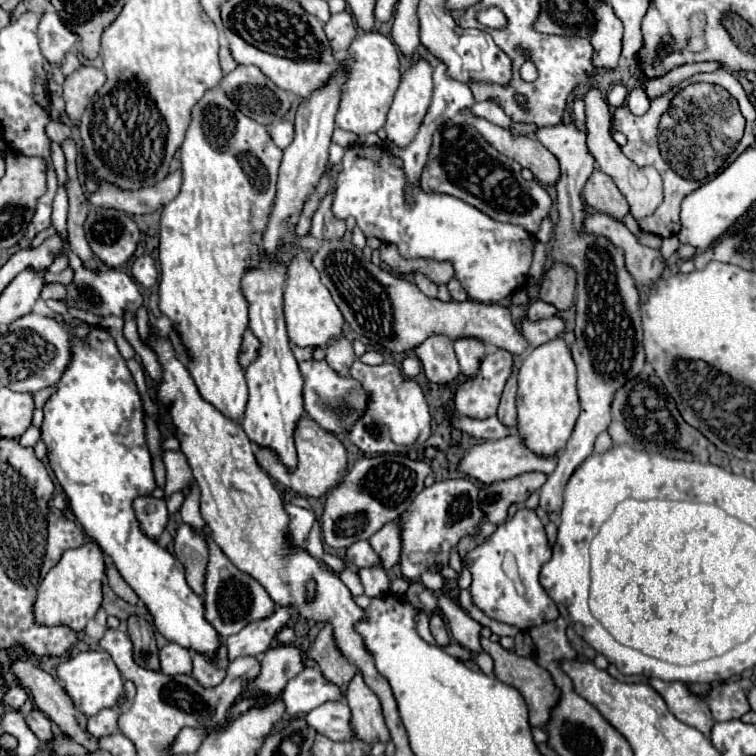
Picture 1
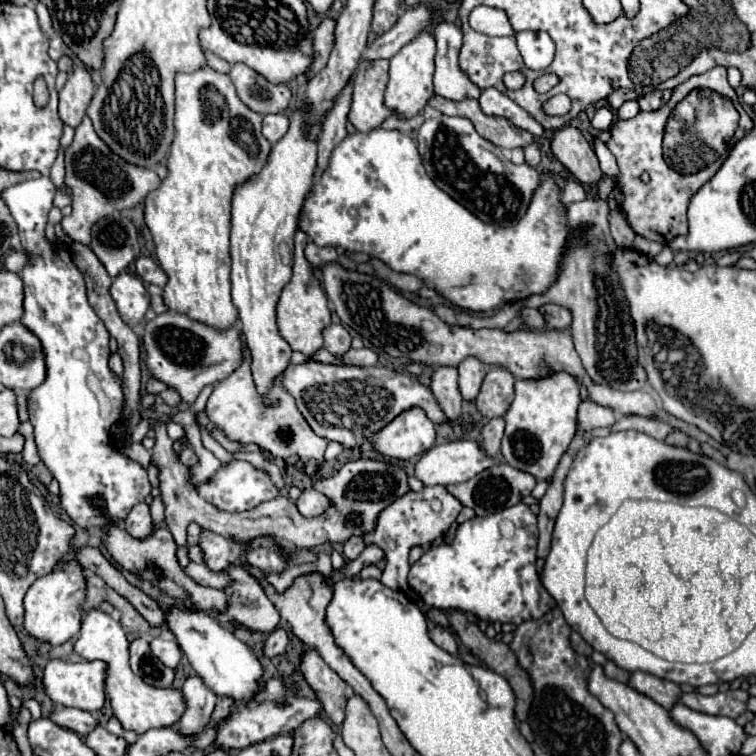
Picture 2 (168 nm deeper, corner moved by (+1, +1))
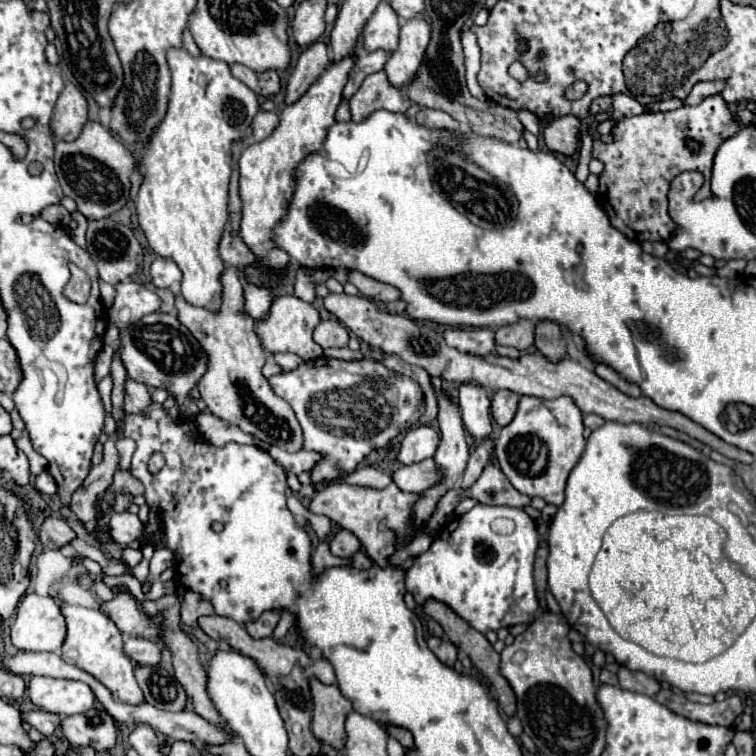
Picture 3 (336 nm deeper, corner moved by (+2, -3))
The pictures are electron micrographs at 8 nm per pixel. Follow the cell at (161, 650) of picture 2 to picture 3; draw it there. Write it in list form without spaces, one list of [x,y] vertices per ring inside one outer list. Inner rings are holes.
[[[128,638],[124,644],[124,652],[138,664],[156,666],[162,662],[162,648],[156,640],[150,638]]]

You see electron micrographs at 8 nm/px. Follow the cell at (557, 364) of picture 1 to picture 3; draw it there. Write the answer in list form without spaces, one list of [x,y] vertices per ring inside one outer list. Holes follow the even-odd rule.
[[[522,396],[514,420],[500,430],[496,440],[498,468],[518,492],[540,496],[548,504],[560,506],[564,502],[566,478],[584,452],[586,442],[582,432],[582,412],[570,396],[560,396],[556,400]]]

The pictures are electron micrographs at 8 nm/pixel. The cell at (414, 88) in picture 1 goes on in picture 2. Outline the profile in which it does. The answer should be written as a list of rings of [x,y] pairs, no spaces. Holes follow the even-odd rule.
[[[423,30],[411,40],[407,46],[403,46],[391,60],[389,60],[389,84],[385,90],[385,104],[387,108],[393,108],[397,114],[405,118],[413,118],[419,114],[427,100],[433,96],[433,56],[435,56],[435,38]]]

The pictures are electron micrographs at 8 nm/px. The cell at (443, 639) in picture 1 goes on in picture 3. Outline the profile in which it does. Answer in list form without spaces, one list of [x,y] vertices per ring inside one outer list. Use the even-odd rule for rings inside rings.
[[[430,636],[428,638],[428,648],[438,656],[440,662],[444,662],[446,666],[454,666],[454,662],[456,662],[456,646],[448,638]]]

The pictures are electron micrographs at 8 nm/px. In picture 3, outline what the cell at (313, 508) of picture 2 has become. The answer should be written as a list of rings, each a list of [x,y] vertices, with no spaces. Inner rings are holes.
[[[330,484],[316,492],[316,496],[310,500],[308,510],[312,514],[324,514],[336,526],[350,530],[364,546],[366,554],[378,564],[380,568],[392,566],[390,558],[394,552],[404,548],[416,534],[424,534],[428,528],[428,522],[422,522],[422,526],[414,526],[414,504],[420,500],[418,494],[406,494],[398,490],[396,484],[390,484],[384,490],[376,488],[362,488],[362,486],[350,486],[350,484]],[[386,518],[386,530],[380,532],[378,524]]]

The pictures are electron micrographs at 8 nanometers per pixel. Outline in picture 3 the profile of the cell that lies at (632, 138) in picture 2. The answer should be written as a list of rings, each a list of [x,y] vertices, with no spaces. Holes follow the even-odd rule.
[[[720,94],[704,98],[698,106],[682,106],[678,110],[670,112],[644,112],[640,116],[624,118],[614,128],[614,142],[604,144],[594,140],[592,144],[592,156],[598,158],[604,164],[604,172],[600,174],[600,188],[598,188],[598,204],[604,208],[608,218],[612,220],[612,226],[618,228],[624,236],[628,236],[634,242],[668,242],[676,232],[676,222],[668,214],[668,190],[670,182],[682,174],[682,172],[700,172],[704,176],[702,188],[696,192],[694,200],[700,202],[710,196],[710,181],[715,153],[721,143],[740,130],[738,121],[727,107],[727,103]],[[682,134],[690,134],[692,138],[698,138],[702,142],[702,154],[686,154],[686,146],[682,146]]]

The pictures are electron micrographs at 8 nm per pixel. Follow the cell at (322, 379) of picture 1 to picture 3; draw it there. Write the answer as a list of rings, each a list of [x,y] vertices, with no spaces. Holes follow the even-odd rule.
[[[316,358],[302,362],[298,368],[272,376],[270,386],[274,394],[284,398],[292,408],[296,418],[300,420],[300,426],[304,430],[304,448],[306,450],[316,450],[322,452],[326,458],[318,464],[318,470],[312,470],[312,482],[318,486],[322,480],[330,482],[336,480],[342,474],[348,474],[360,464],[372,450],[378,450],[388,444],[394,436],[400,432],[412,428],[420,416],[424,414],[424,400],[418,384],[414,382],[402,382],[402,376],[394,376],[392,370],[388,370],[384,364],[374,362],[374,360],[358,360],[358,362],[344,362],[344,360],[334,360],[334,358]],[[398,378],[400,382],[394,382]],[[410,386],[416,386],[416,390],[410,390]],[[402,392],[410,392],[402,400]],[[340,464],[342,470],[334,470],[334,466]]]

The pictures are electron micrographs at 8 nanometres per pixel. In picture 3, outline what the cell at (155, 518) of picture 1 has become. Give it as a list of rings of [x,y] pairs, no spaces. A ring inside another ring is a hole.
[[[122,512],[122,514],[112,514],[112,524],[110,524],[110,532],[112,532],[112,540],[120,546],[128,546],[136,540],[142,538],[144,534],[144,524],[140,522],[140,518],[132,512]]]

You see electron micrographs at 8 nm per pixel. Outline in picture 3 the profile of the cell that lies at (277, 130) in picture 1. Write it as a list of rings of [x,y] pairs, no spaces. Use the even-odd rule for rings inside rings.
[[[260,110],[252,122],[252,128],[254,128],[254,140],[256,142],[262,142],[266,140],[278,126],[278,114],[274,112],[268,112],[268,110]]]

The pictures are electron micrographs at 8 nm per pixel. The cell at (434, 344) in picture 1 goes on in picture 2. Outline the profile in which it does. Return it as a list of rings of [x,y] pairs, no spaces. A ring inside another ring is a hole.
[[[451,366],[435,368],[433,380],[431,380],[431,392],[449,422],[461,418],[463,398],[457,388],[457,370],[455,368],[451,368]]]

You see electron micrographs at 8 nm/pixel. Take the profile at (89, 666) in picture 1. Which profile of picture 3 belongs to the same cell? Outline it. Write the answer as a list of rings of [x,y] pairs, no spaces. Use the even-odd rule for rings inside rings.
[[[32,676],[28,684],[28,696],[38,708],[60,716],[82,714],[96,702],[94,692],[88,684],[50,676]]]

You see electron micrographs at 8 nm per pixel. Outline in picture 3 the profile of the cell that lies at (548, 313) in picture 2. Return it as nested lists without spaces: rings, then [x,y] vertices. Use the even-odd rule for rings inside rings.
[[[540,320],[536,324],[536,348],[550,360],[558,362],[566,356],[566,340],[562,328],[556,322]]]

